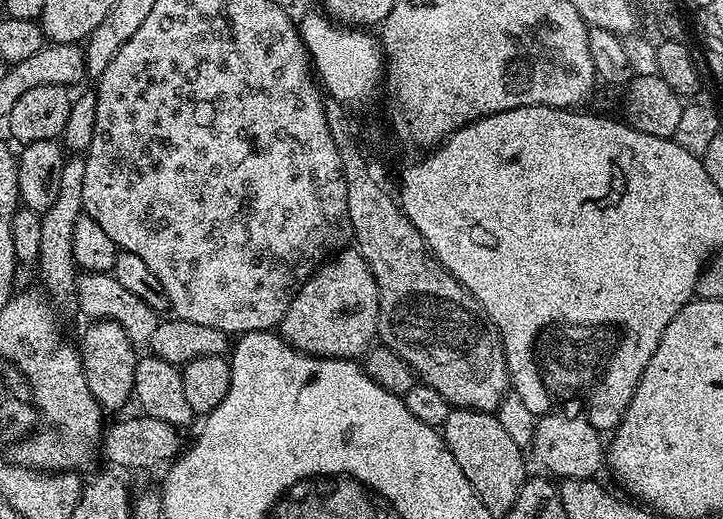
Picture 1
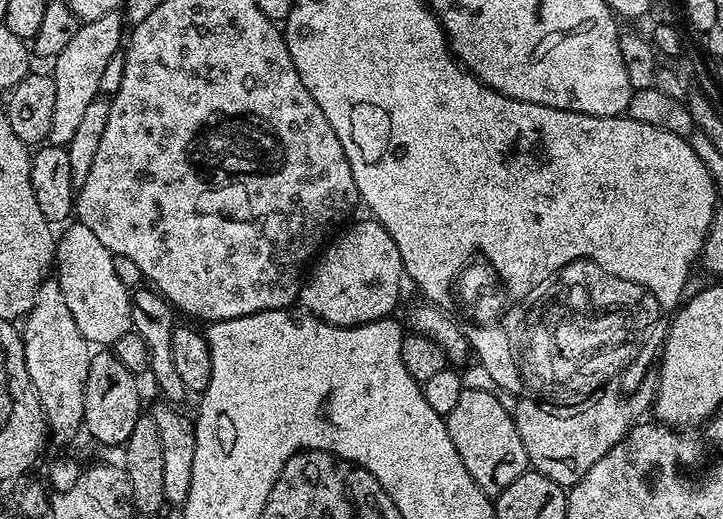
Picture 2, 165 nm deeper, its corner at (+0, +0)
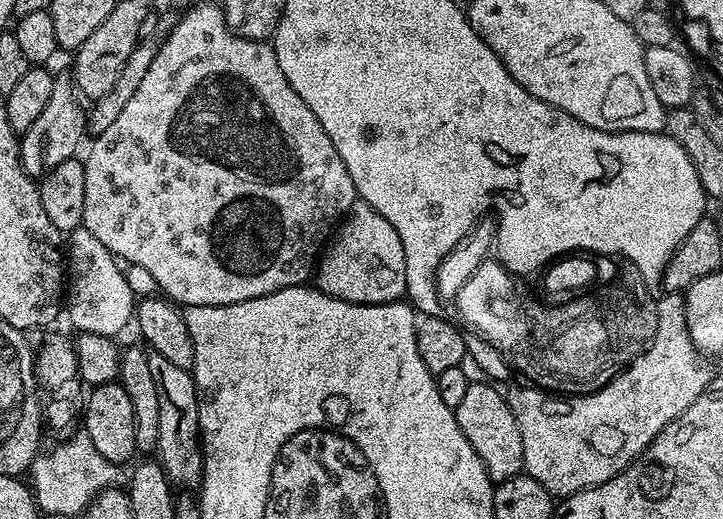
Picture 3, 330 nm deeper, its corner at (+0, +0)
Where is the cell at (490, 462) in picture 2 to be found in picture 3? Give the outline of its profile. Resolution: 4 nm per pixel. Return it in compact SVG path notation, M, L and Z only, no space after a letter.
M469 383L462 402L454 410L456 421L462 434L466 434L466 442L474 446L474 454L482 458L482 466L486 466L489 478L494 482L509 480L524 472L522 434L508 405L507 395L499 392L495 383L484 383L488 384Z

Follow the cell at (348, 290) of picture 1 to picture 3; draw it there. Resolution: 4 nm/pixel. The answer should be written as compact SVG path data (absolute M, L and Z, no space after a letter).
M363 202L353 204L352 211L339 225L330 243L323 249L314 269L314 284L334 298L355 304L388 304L407 293L406 254L398 230Z

